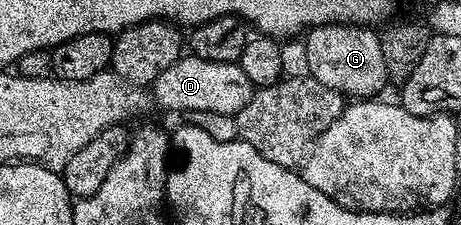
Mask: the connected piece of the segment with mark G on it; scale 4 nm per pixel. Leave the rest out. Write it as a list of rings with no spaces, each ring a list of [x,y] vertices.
[[[320,24],[303,36],[309,75],[346,98],[373,98],[390,83],[378,33],[359,24]]]

